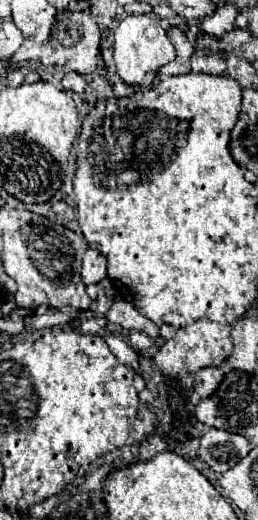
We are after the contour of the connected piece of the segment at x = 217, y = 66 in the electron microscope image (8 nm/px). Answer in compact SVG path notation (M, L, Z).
M198 54L196 60L190 60L192 70L202 70L202 72L212 72L212 74L226 74L226 62L220 56L204 56Z

